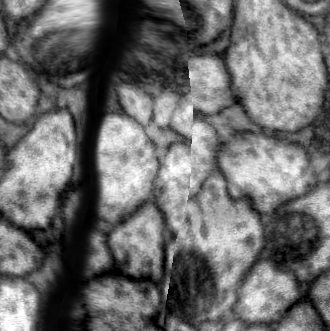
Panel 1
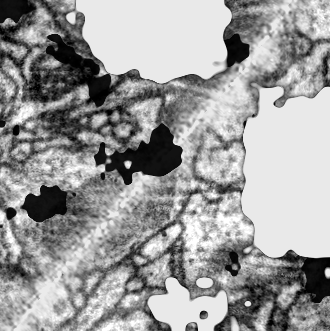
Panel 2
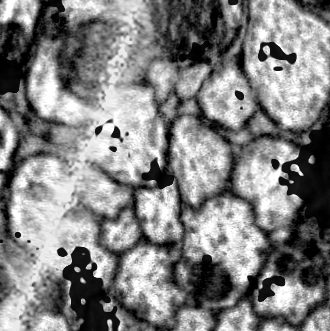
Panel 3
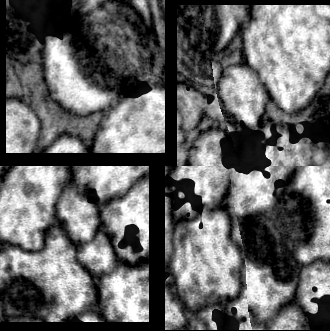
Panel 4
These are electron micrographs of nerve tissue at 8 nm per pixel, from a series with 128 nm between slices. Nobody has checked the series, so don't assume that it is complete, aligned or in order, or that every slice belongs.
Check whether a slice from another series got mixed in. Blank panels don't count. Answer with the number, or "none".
2

